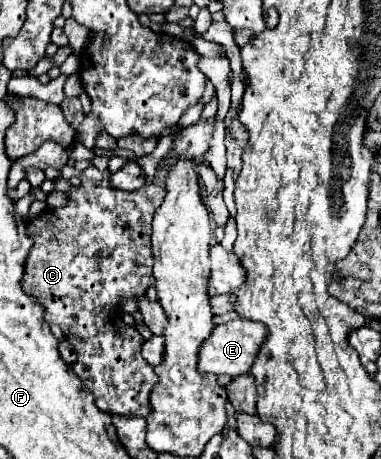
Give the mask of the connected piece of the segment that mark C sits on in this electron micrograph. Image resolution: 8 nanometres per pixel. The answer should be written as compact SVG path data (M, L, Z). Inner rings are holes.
M95 166L81 174L81 186L69 190L69 204L63 208L45 208L35 220L27 222L33 248L25 260L23 290L37 298L45 308L45 322L57 324L65 340L71 342L77 362L71 370L93 392L95 404L107 414L137 414L149 416L149 392L157 382L157 374L141 356L144 339L139 334L129 334L129 326L121 324L119 300L145 294L147 286L155 284L153 254L151 254L151 220L163 200L165 190L157 184L143 186L135 192L113 190L109 172L99 172Z

